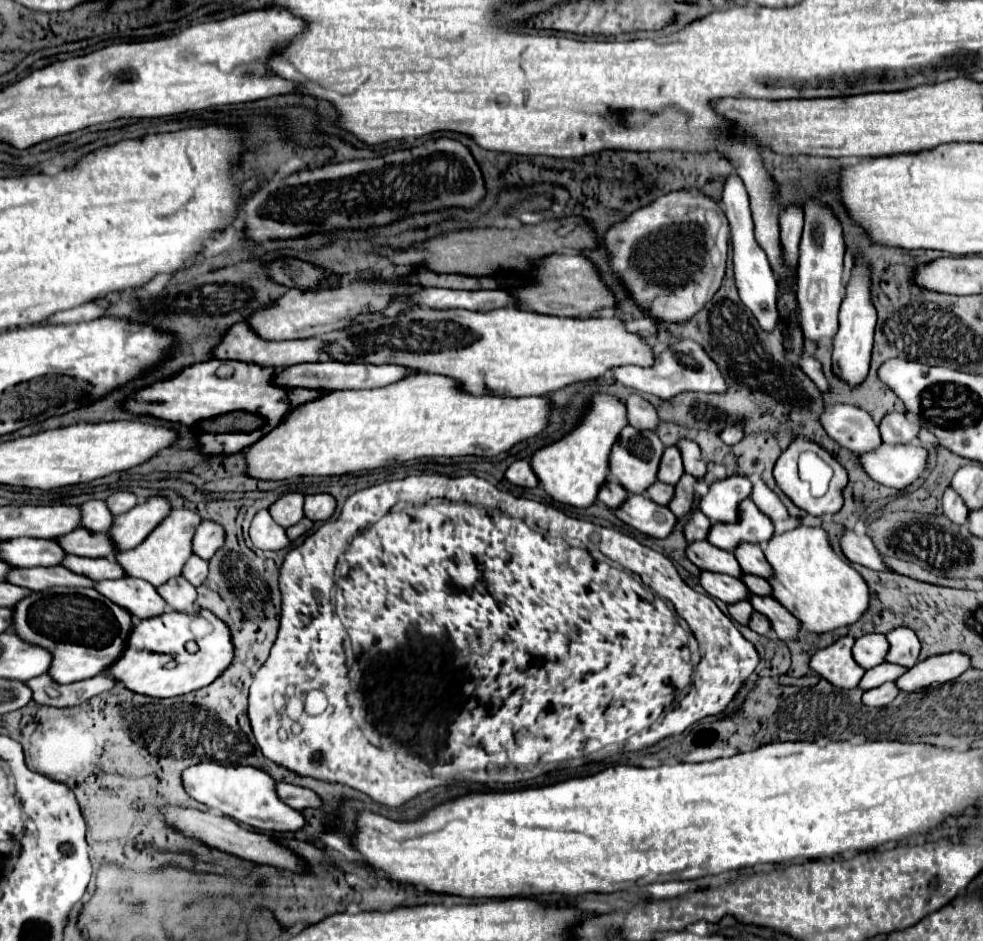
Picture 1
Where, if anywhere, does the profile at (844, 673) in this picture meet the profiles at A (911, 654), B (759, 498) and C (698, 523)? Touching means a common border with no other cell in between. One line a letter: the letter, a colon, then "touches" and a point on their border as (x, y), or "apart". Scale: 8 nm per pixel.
A: apart
B: apart
C: apart

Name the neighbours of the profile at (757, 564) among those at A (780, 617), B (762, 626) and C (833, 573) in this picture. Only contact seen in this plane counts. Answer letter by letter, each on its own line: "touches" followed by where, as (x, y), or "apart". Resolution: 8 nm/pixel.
A: apart
B: apart
C: touches (767, 562)

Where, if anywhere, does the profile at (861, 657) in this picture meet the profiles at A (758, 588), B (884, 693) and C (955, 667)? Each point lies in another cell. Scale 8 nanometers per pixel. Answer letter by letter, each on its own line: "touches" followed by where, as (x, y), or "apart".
A: apart
B: apart
C: apart

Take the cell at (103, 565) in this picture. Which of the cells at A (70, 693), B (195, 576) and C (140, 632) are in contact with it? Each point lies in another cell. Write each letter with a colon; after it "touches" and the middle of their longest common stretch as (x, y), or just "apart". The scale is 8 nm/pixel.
A: apart
B: apart
C: apart

